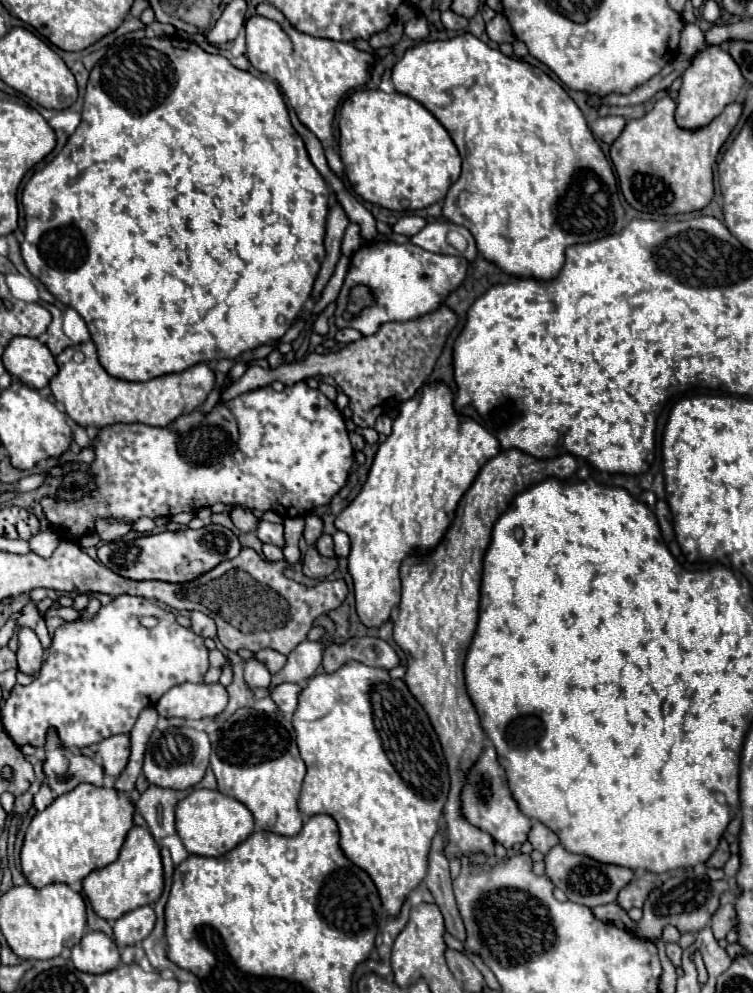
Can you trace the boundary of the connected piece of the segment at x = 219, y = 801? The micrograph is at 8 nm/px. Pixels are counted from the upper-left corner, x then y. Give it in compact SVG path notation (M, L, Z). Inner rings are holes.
M193 790L175 810L177 834L189 854L223 856L253 832L253 814L235 798L227 798L217 790Z

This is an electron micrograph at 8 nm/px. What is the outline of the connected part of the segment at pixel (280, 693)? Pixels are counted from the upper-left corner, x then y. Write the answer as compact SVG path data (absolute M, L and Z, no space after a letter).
M281 684L281 686L273 688L271 698L277 702L277 706L283 714L293 714L299 704L299 692L301 692L299 684Z

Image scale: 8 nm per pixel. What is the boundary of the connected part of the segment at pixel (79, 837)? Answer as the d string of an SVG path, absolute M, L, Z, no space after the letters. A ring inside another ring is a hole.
M79 784L75 790L55 798L51 806L31 820L21 848L21 866L27 882L43 888L53 882L81 882L89 872L109 866L133 828L135 804L125 792Z

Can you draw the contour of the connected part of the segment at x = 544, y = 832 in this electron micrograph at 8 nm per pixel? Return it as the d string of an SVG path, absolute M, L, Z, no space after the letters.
M533 822L533 828L529 830L527 840L531 842L531 846L543 854L547 854L547 850L551 850L551 846L559 844L559 838L555 832L551 832L545 824L541 822Z

